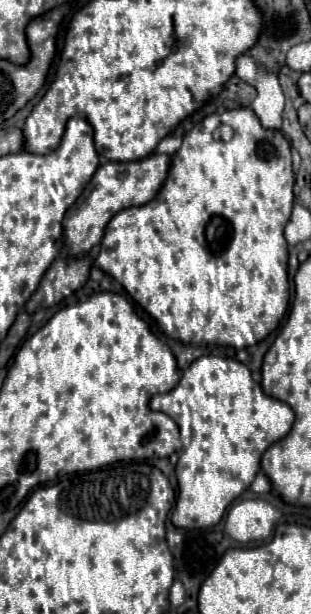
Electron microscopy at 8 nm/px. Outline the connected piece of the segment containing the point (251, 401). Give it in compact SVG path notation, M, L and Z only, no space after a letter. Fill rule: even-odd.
M199 357L199 379L185 375L177 391L177 407L173 391L153 399L153 409L167 413L177 423L183 441L175 466L178 495L171 523L183 529L207 529L217 525L227 507L251 487L261 469L261 455L291 431L295 413L287 403L267 397L251 379L251 371L235 359Z

